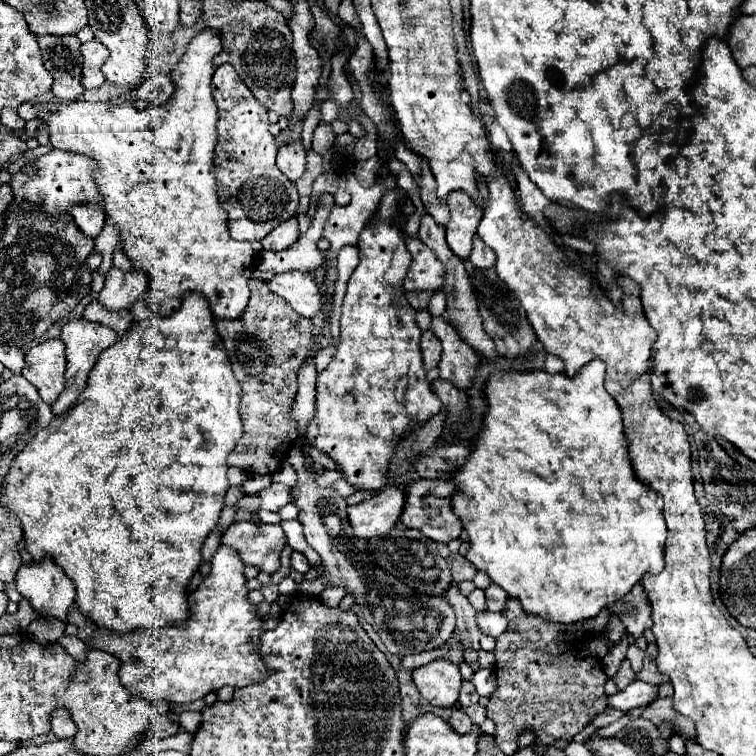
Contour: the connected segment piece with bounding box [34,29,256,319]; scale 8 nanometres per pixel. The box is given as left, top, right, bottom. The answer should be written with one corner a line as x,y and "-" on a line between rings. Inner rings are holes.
202,29
200,33
196,33
190,43
188,43
188,49
186,53
182,55
182,59
172,67
172,71
168,73
176,91
172,93
172,97
158,105
158,107
148,107
144,111
138,111
134,109
132,105
116,105
116,107
110,107
108,103
86,103
86,101
72,101
72,103
34,103
36,107
48,107
52,109
54,113
48,113
48,115
40,115
38,119
42,119
48,129
50,129
50,143
56,147
56,149
62,149
62,151
72,151
72,153
80,153
80,155
88,155
90,159
94,159
100,167
100,177
98,179
98,185
100,185
100,193
106,201
106,219
118,229
118,241
122,245
122,251
124,255
132,261
132,265
136,269
144,269
148,273
148,291
146,292
145,299
150,305
150,309
154,313
158,313
160,317
168,317
172,315
174,311
178,311
180,303
182,303
182,297
184,293
190,293
190,291
196,291
196,293
202,293
206,297
206,301
210,303
210,309
214,313
216,319
238,319
246,305
248,305
248,295
250,295
250,289
248,289
248,279
250,279
250,273
254,269
254,251
252,251
252,245
246,243
246,241
236,241
230,237
228,233
228,215
226,211
218,205
218,195
216,195
216,177
214,177
214,147
216,147
216,121
218,121
218,107
216,107
216,101
212,97
212,75
214,75
214,65
212,65
212,59
222,51
222,43
220,43
220,37
218,33
210,31
210,29

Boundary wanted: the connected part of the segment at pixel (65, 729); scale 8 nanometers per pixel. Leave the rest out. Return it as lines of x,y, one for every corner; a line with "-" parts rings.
56,707
50,713
50,727
52,727
52,731
56,733
58,739
74,737
76,735
76,723
72,721
70,713
64,707

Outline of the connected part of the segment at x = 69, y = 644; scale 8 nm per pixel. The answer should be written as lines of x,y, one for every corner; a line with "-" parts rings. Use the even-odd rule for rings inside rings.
62,635
58,643
64,645
64,649
68,651
68,655
70,655
76,663
82,663
82,661
86,659
86,645
84,645
84,641
80,641
78,637
66,637
66,635

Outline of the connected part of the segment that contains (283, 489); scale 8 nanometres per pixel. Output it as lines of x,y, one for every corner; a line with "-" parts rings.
272,483
270,487
262,489
258,495
262,499
262,509
280,511
280,507
284,507
286,503
290,503
292,489
286,487
286,485
282,485
282,483

